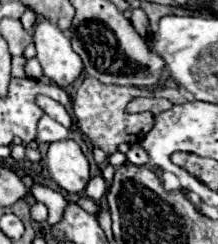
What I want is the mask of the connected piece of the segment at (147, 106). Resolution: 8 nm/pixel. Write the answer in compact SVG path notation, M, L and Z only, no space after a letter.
M138 97L131 100L127 104L127 112L129 114L137 114L137 112L151 112L153 116L165 112L165 110L171 109L173 104L166 98L155 98L155 97Z

